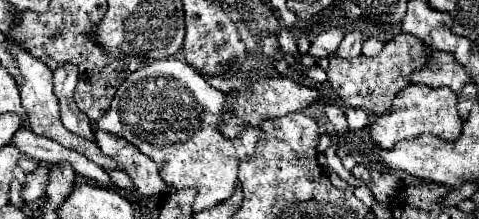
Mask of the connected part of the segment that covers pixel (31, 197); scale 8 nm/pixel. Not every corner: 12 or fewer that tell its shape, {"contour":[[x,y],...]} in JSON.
{"contour":[[38,165],[26,175],[22,189],[24,201],[38,201],[44,195],[42,183],[46,165]]}

